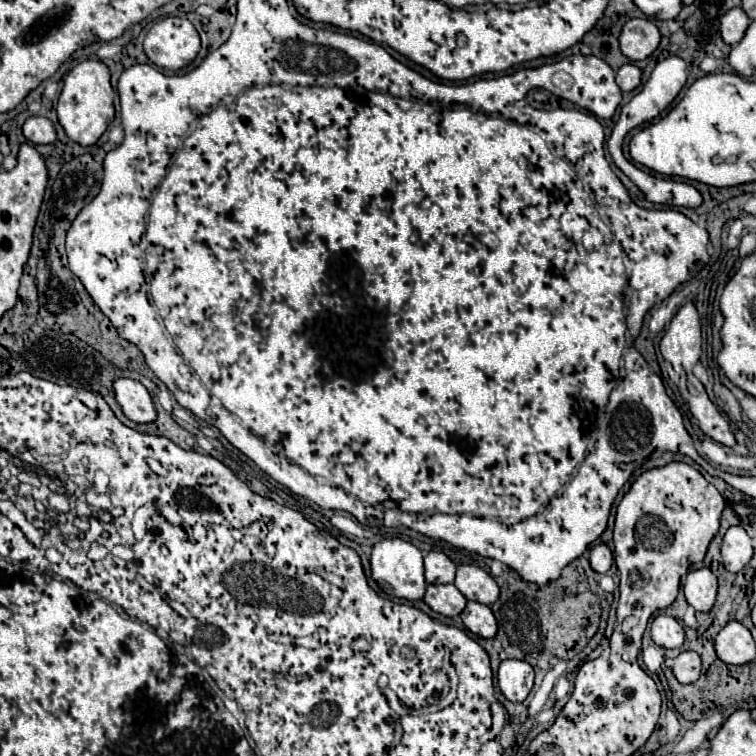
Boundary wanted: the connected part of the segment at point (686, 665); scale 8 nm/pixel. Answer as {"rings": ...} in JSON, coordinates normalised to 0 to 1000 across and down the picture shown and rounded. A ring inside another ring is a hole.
{"rings":[[[901,862],[890,873],[890,892],[901,905],[914,905],[927,892],[927,870],[922,862]]]}

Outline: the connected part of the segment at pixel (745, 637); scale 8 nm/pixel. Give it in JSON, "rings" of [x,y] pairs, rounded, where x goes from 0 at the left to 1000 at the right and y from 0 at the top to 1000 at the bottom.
{"rings":[[[967,820],[948,839],[946,862],[962,878],[988,878],[999,870],[999,847],[980,823]]]}

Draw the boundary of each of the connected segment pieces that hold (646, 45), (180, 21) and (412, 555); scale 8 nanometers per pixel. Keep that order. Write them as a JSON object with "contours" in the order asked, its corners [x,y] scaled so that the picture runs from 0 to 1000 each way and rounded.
{"contours":[[[[835,24],[821,37],[819,61],[832,79],[853,79],[874,56],[874,42],[856,24]]],[[[224,21],[200,34],[189,53],[189,63],[205,87],[237,93],[258,79],[266,53],[247,24]]],[[[512,712],[501,714],[491,730],[491,765],[501,772],[501,778],[517,788],[536,791],[536,794],[557,794],[565,778],[560,762],[560,733],[541,717],[530,712]]]]}

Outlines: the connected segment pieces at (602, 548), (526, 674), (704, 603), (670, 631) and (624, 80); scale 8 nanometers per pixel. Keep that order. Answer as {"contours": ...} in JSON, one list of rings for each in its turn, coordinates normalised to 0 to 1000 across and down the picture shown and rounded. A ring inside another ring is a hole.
{"contours":[[[[800,720],[784,722],[782,730],[779,730],[779,746],[782,746],[782,751],[787,757],[800,759],[808,751],[808,746],[811,746],[811,733],[808,733],[806,722],[800,722]]],[[[665,873],[657,889],[660,913],[673,929],[692,929],[705,910],[705,897],[705,884],[689,873]]],[[[925,751],[914,754],[909,759],[909,767],[903,772],[906,791],[909,796],[922,807],[922,810],[938,810],[946,799],[946,786],[948,786],[948,765],[938,751]]],[[[874,812],[861,825],[861,844],[877,857],[898,857],[906,847],[906,833],[890,815]]],[[[824,85],[816,93],[813,108],[824,122],[835,122],[848,111],[848,93],[843,87],[837,87],[837,85]]]]}

